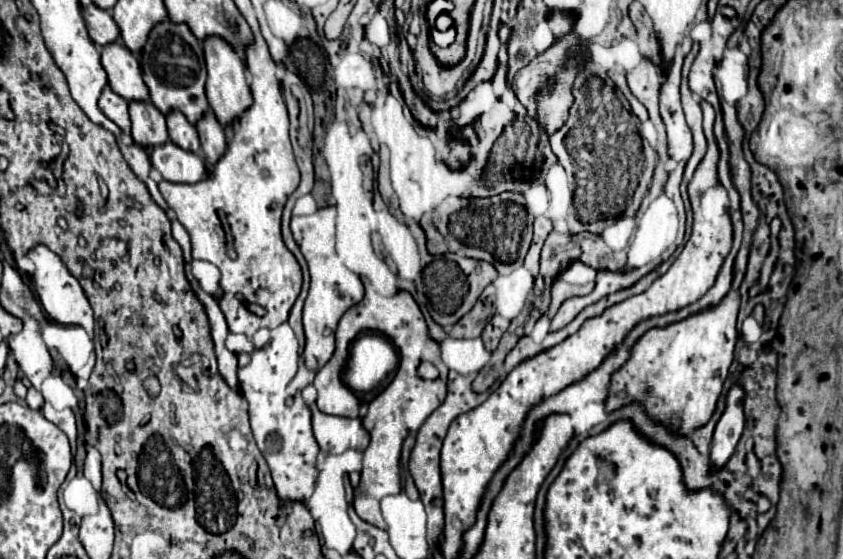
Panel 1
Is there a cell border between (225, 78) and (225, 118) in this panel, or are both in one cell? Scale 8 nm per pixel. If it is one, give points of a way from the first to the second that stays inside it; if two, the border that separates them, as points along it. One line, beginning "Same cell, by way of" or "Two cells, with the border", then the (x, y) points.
Same cell, by way of (229, 98)

